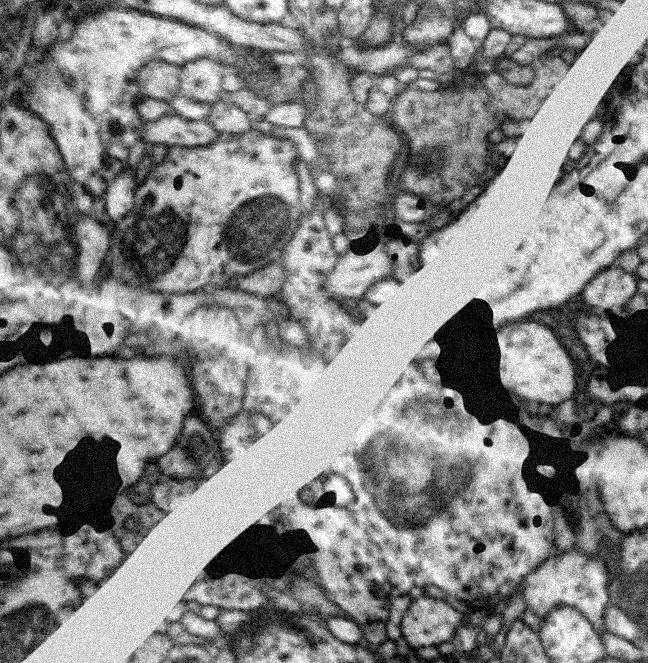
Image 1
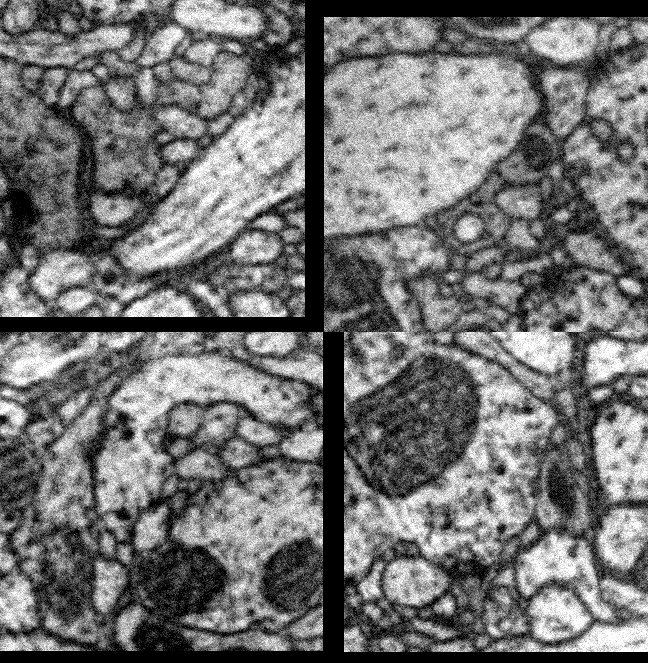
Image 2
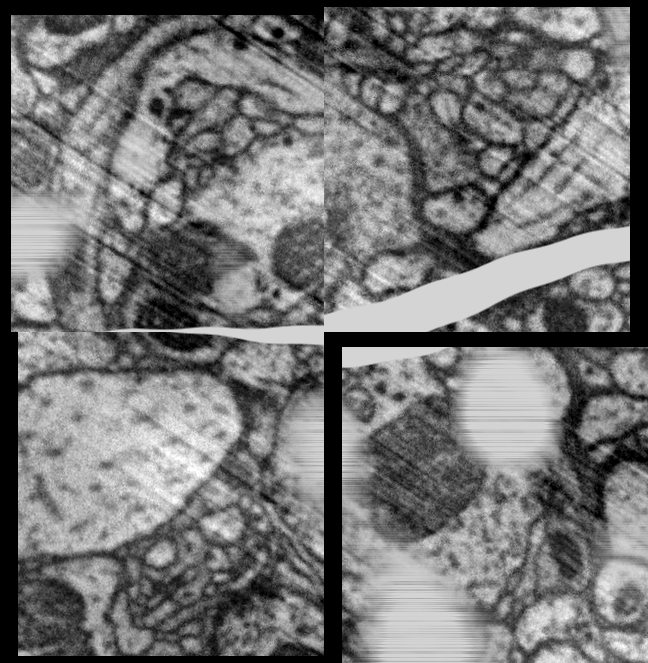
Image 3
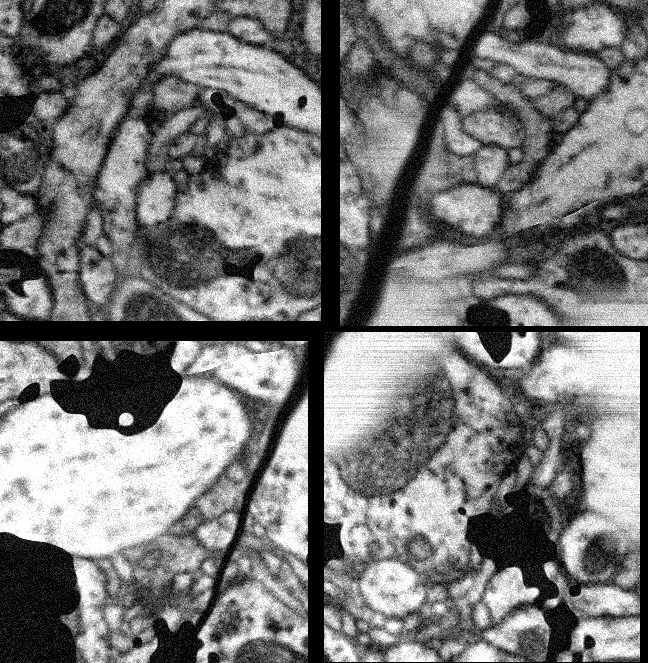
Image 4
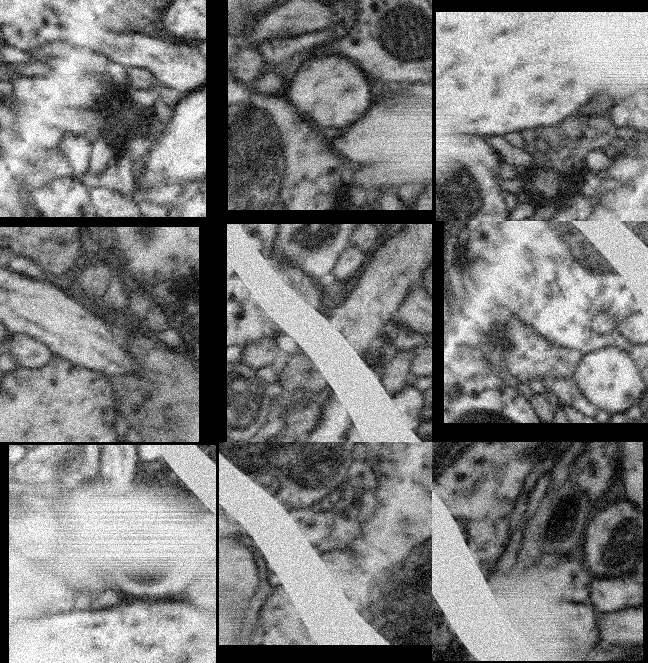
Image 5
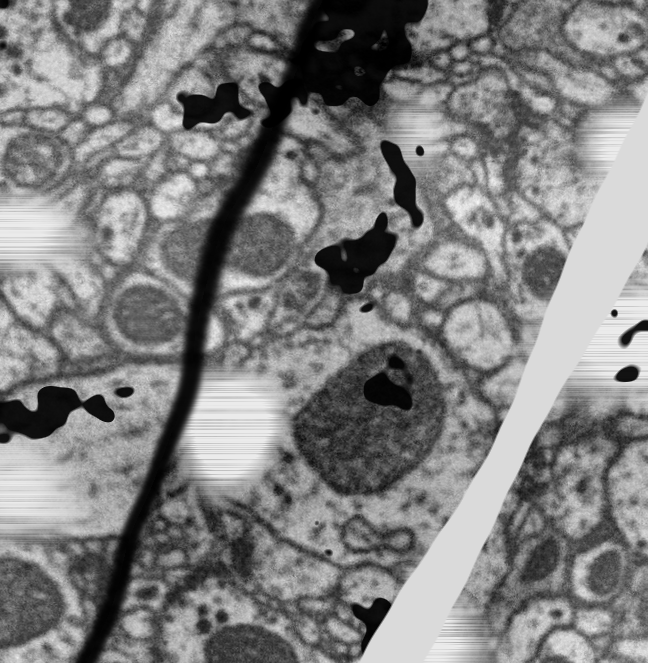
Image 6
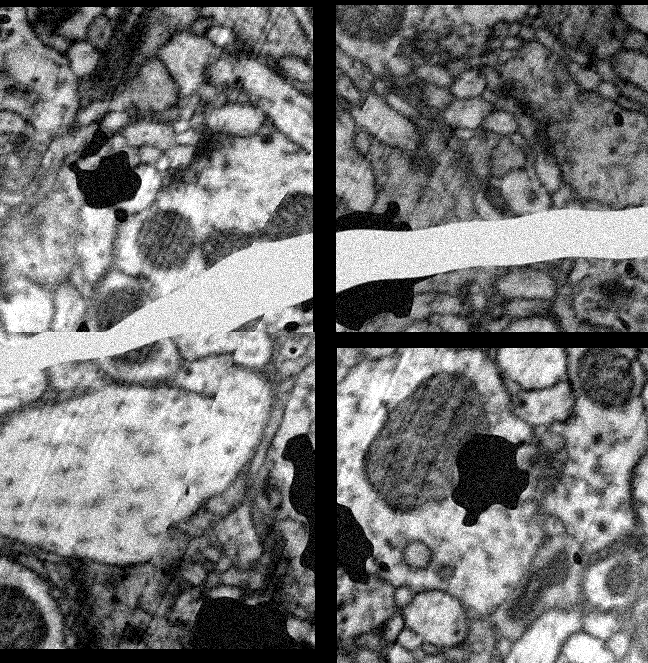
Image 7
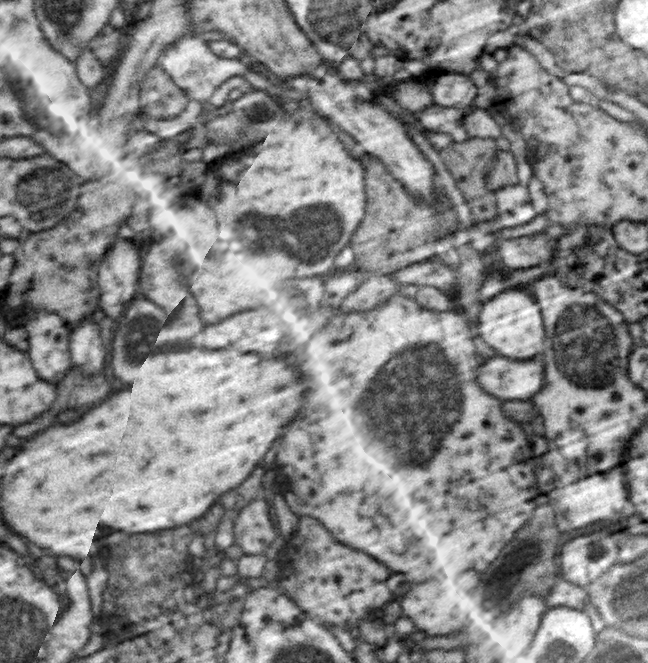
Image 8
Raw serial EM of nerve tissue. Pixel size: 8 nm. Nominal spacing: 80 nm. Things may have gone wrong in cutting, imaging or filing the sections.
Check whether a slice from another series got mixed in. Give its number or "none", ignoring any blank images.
none

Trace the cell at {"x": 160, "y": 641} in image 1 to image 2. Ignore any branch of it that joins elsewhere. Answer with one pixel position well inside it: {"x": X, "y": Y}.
{"x": 439, "y": 315}

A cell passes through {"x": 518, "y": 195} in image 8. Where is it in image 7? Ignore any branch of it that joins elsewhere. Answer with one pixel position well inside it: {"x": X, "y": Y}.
{"x": 528, "y": 199}

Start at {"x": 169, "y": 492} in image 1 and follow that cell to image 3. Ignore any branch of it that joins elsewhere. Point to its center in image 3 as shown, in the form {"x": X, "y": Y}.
{"x": 223, "y": 528}

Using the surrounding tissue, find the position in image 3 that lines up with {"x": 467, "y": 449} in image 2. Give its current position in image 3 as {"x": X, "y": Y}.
{"x": 469, "y": 496}

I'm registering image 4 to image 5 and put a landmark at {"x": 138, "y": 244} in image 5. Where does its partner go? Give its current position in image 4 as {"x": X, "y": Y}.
{"x": 378, "y": 20}

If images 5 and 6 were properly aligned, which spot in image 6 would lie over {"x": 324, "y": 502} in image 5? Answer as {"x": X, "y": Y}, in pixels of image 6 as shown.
{"x": 266, "y": 289}

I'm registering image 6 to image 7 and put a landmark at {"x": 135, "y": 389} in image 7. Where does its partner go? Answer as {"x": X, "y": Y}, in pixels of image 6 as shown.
{"x": 151, "y": 364}

